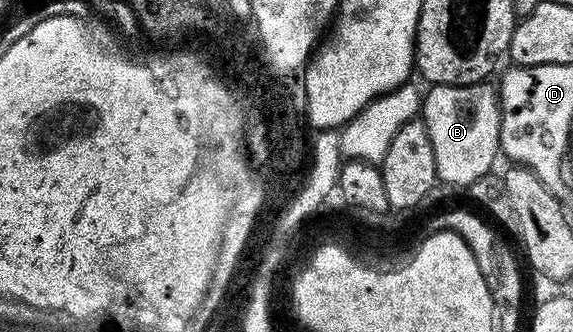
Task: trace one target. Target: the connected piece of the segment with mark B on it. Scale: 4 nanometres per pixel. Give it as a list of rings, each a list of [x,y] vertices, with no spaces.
[[[487,82],[471,83],[470,85],[462,85],[461,87],[455,87],[454,85],[442,85],[437,83],[427,88],[426,94],[422,99],[422,118],[426,129],[430,133],[430,145],[434,145],[434,161],[436,162],[436,173],[441,184],[453,183],[456,187],[462,187],[462,189],[468,189],[472,182],[478,181],[480,177],[491,172],[496,166],[496,155],[501,154],[500,150],[500,97],[495,86],[488,87]]]

